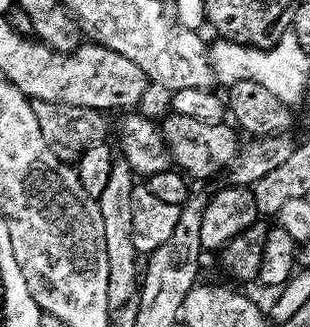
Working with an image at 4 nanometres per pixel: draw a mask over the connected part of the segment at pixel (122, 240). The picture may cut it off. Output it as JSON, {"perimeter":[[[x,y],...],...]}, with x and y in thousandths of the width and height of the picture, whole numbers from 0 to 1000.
{"perimeter":[[[374,477],[358,511],[358,538],[326,599],[323,657],[332,667],[335,743],[345,758],[345,920],[355,948],[394,942],[419,924],[439,899],[448,853],[448,777],[426,740],[426,630],[423,596],[429,593],[435,532],[419,502],[394,477]]]}

